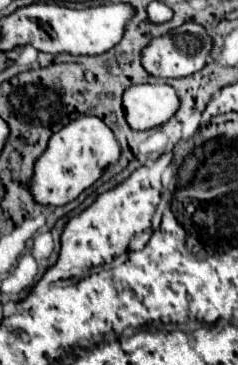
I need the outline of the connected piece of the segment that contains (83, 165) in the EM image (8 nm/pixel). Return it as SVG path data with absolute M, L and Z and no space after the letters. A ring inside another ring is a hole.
M81 116L61 128L55 136L51 136L47 150L35 162L35 176L31 182L31 194L35 202L49 206L63 206L75 200L83 190L87 190L93 182L97 182L103 170L109 164L115 164L121 156L121 146L115 140L115 134L103 120L95 116Z

